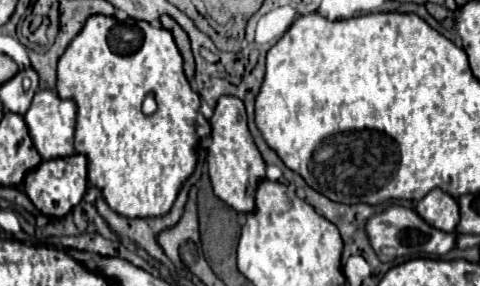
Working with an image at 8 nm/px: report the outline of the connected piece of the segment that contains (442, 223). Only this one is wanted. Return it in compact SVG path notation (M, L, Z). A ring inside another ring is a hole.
M432 189L424 199L420 199L416 211L426 223L440 231L452 233L458 225L458 203L442 189Z

